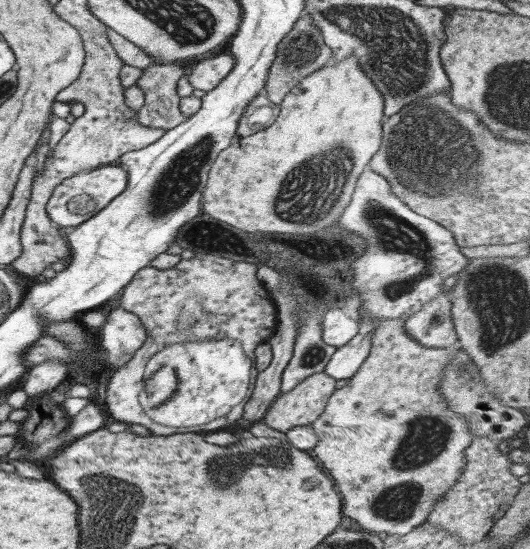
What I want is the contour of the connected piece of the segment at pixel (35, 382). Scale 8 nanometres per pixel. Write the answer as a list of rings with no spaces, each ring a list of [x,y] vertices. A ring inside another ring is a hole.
[[[48,359],[44,363],[33,365],[24,375],[22,389],[28,396],[51,392],[66,379],[68,365],[60,359]]]

